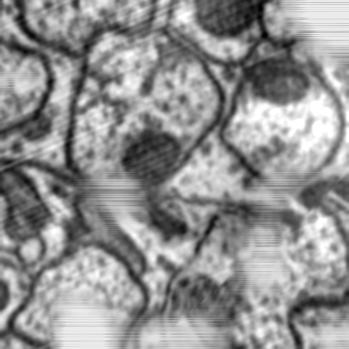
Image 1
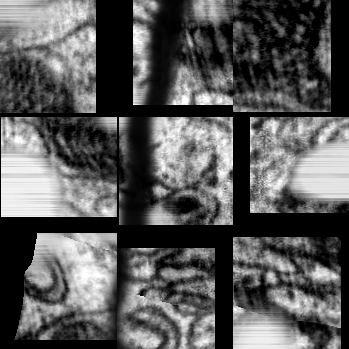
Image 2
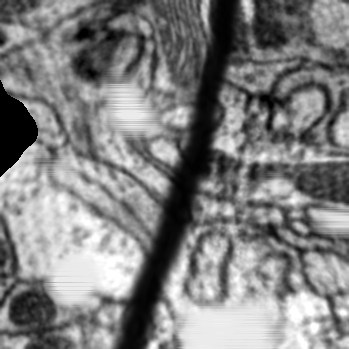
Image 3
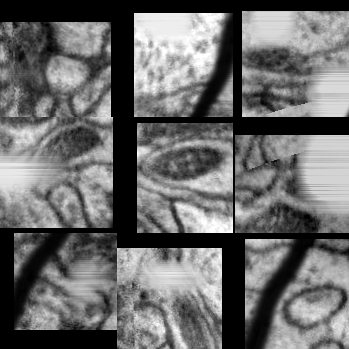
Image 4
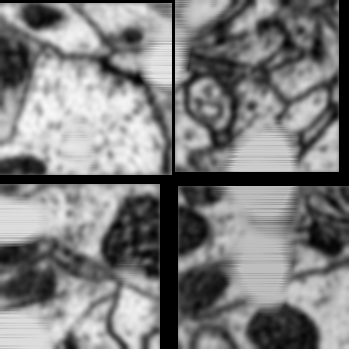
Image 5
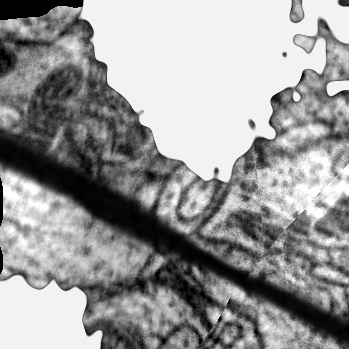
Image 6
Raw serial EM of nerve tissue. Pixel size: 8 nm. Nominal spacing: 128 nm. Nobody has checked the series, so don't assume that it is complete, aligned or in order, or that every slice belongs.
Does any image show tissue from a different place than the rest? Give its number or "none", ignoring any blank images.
1

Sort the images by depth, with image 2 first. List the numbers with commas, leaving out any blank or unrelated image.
2, 3, 6, 5, 4

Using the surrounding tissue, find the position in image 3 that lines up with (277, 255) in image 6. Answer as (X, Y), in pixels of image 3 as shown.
(226, 219)

